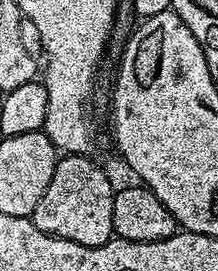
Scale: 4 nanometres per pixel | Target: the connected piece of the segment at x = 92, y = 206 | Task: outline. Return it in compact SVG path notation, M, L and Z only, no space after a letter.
M65 154L57 161L50 185L31 216L33 224L42 232L83 246L101 246L113 238L114 185L107 172L92 160L82 154Z

